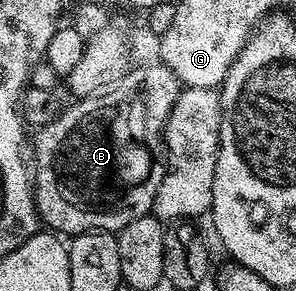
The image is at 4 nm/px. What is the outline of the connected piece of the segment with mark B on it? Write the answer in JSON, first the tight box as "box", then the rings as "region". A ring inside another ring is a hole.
{"box":[30,62,182,234],"region":[[[162,62],[133,67],[128,76],[110,94],[86,96],[69,103],[60,115],[35,129],[36,141],[30,148],[36,151],[34,160],[34,191],[36,211],[41,221],[53,233],[111,232],[118,234],[134,218],[152,212],[154,198],[169,170],[170,157],[164,141],[164,123],[179,98],[182,85]]]}

